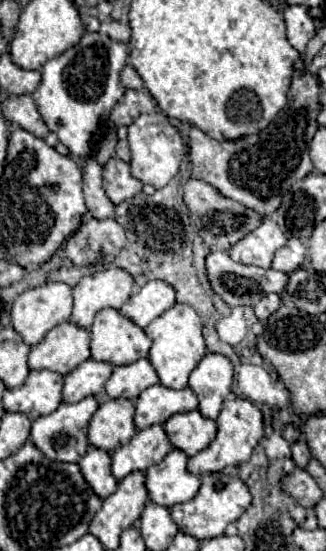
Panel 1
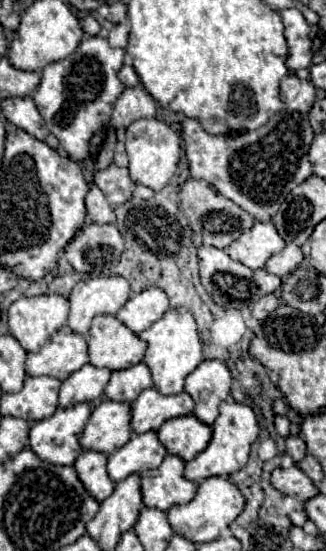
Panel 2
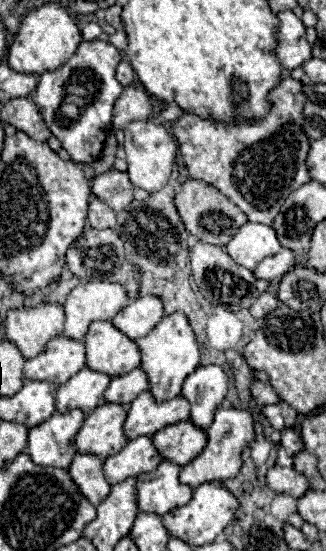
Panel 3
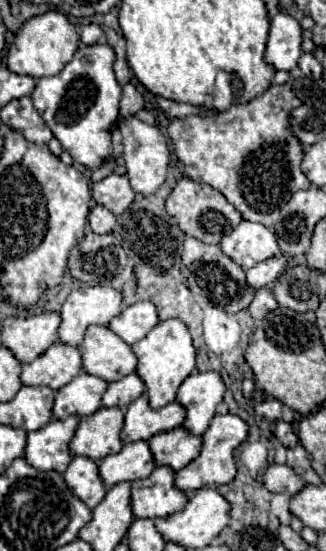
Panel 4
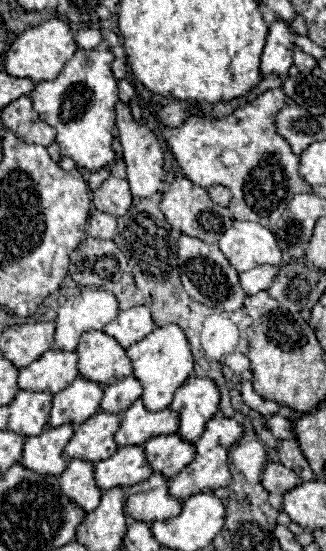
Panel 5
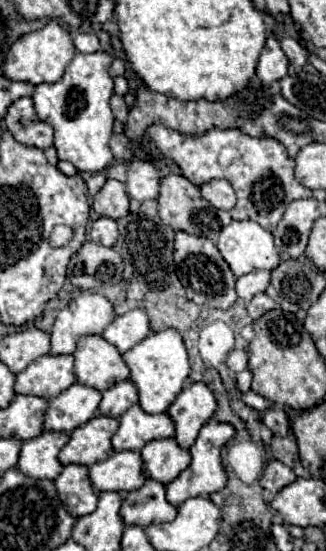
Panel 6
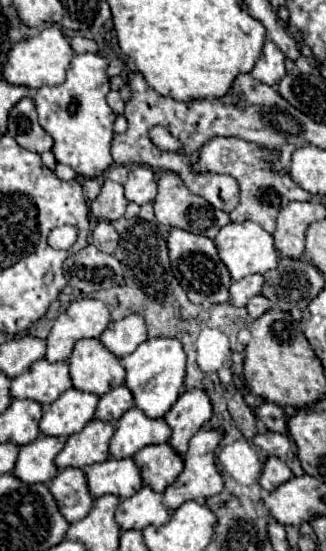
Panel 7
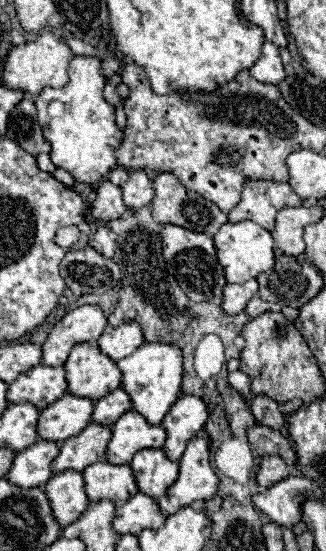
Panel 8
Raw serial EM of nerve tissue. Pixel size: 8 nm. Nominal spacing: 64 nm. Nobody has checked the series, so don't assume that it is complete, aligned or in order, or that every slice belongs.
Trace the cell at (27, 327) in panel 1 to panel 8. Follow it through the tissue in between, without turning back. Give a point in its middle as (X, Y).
(7, 363)

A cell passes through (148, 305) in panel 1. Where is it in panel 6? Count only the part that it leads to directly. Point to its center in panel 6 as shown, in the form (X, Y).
(127, 330)

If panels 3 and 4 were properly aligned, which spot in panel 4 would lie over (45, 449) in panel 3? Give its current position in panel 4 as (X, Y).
(45, 449)

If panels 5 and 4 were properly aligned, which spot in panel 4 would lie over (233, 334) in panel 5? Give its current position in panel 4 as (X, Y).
(233, 334)

